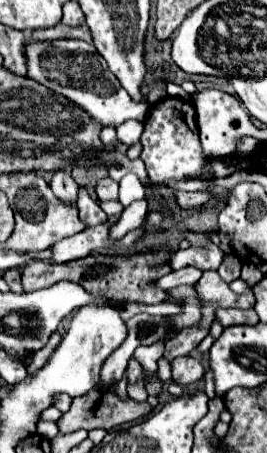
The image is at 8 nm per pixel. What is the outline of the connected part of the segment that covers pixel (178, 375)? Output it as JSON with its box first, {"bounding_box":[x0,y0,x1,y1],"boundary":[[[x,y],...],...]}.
{"bounding_box":[171,355,205,385],"boundary":[[[191,355],[173,359],[173,361],[171,361],[171,371],[173,371],[171,381],[177,383],[177,385],[195,383],[195,381],[199,381],[199,379],[203,377],[203,373],[205,373],[205,371],[203,371],[203,365],[201,365],[195,357],[191,357]]]}

